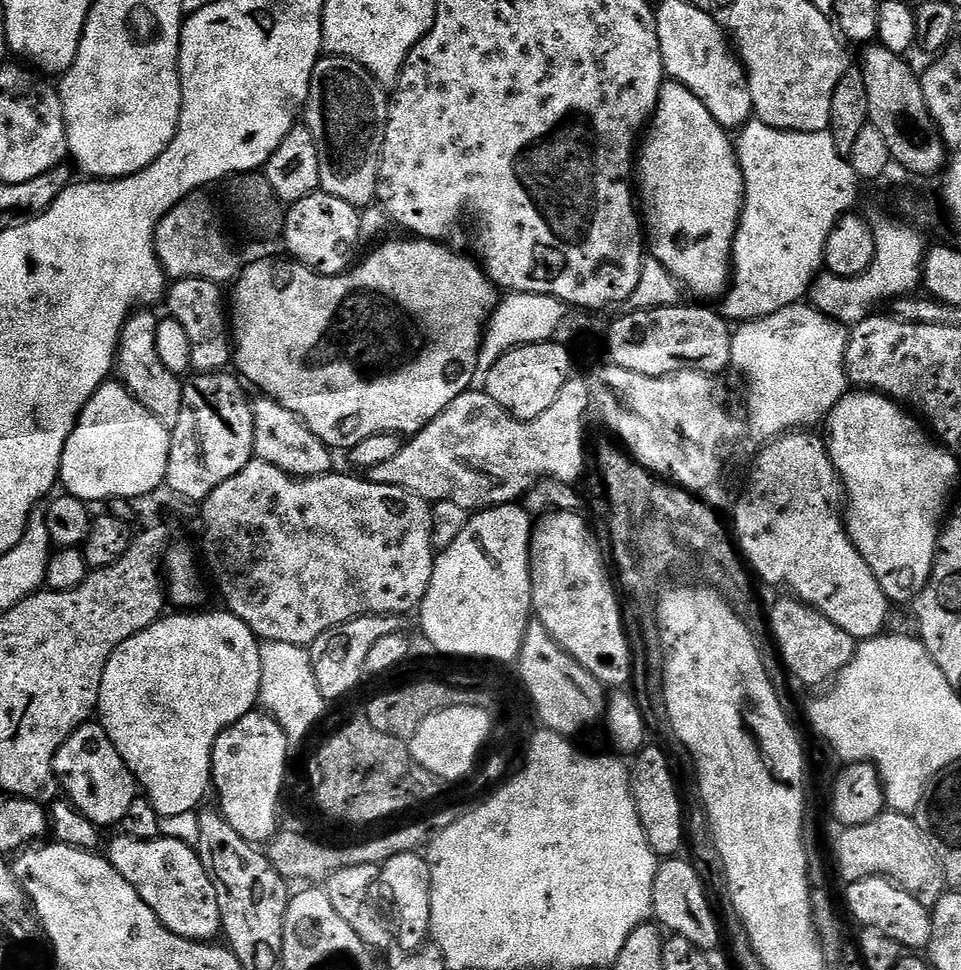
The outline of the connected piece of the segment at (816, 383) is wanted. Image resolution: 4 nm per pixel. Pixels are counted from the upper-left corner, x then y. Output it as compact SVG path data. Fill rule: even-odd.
M806 302L791 304L788 307L783 307L782 310L775 311L774 314L763 316L760 319L743 321L735 329L733 333L733 365L741 368L748 382L749 392L748 402L746 404L748 420L746 416L746 430L747 433L749 430L751 438L758 442L757 444L770 442L788 431L816 426L812 424L816 424L819 421L821 423L827 419L827 416L833 410L833 406L835 406L844 395L847 395L850 386L848 383L848 373L845 368L846 352L848 350L850 336L851 331L847 325L830 318L828 315L822 314L821 311Z

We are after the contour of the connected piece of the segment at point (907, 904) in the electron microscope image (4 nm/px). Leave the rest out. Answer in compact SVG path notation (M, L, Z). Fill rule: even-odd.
M871 876L851 881L844 892L844 900L852 916L865 928L873 928L886 939L892 939L904 950L927 949L932 942L932 913L918 898L906 894L899 884L886 876Z

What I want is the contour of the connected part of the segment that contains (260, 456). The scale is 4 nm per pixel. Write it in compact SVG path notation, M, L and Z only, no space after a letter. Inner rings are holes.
M260 398L260 401L257 399L253 403L252 413L254 414L255 459L278 466L278 470L301 480L326 476L333 471L333 449L329 448L326 442L322 442L322 438L318 438L318 434L310 430L310 426L302 422L298 414L286 410L286 406L271 398Z

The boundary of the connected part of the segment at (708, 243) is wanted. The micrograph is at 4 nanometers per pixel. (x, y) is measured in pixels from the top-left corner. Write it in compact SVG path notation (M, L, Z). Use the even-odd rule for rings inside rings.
M666 82L661 86L660 100L656 104L655 112L652 113L650 127L643 137L642 147L638 152L638 163L634 168L634 176L638 181L638 204L642 209L642 228L646 233L646 244L650 249L651 259L658 261L666 269L669 276L679 281L683 287L685 284L694 295L723 297L730 287L730 277L734 272L732 247L736 232L740 229L740 211L744 205L744 179L742 178L740 163L736 157L733 137L711 116L706 106L686 85Z

